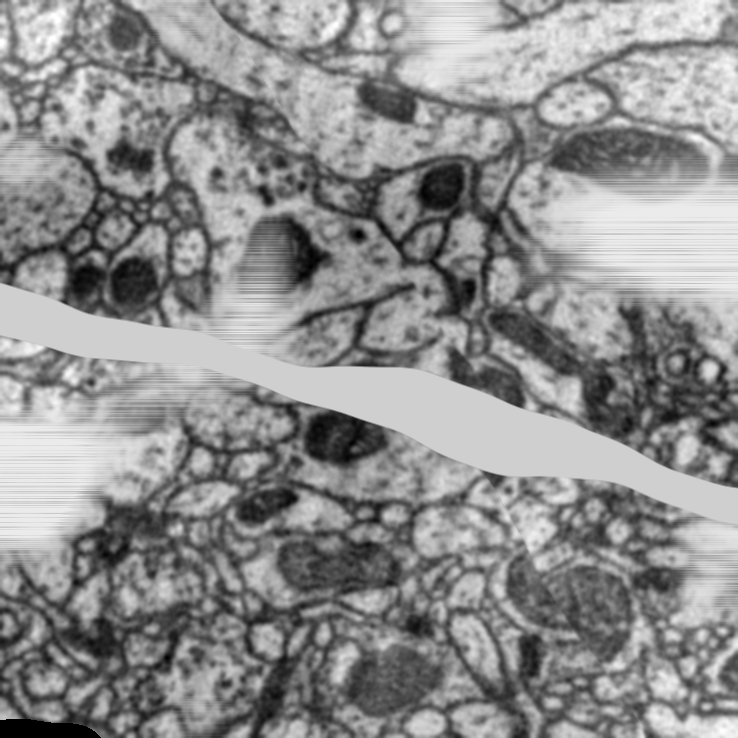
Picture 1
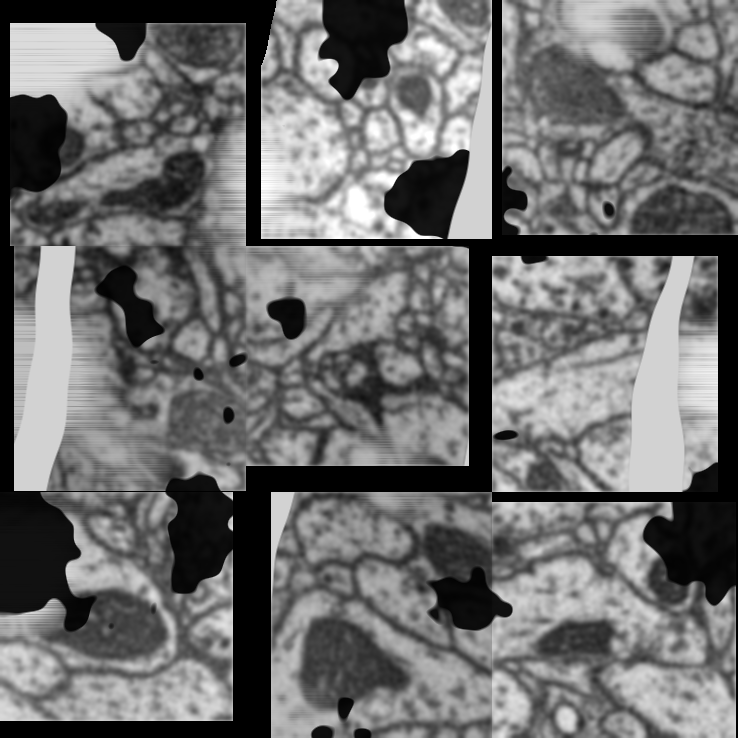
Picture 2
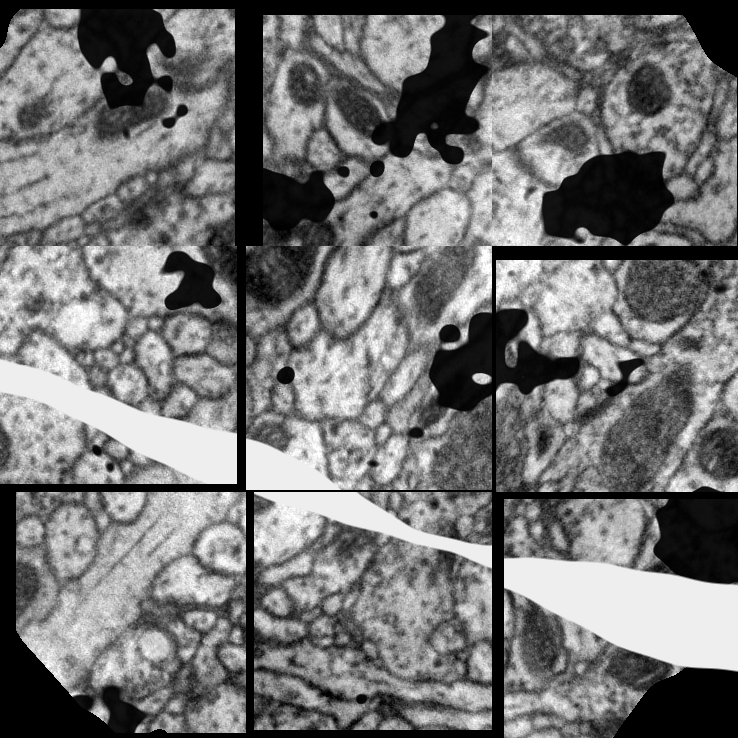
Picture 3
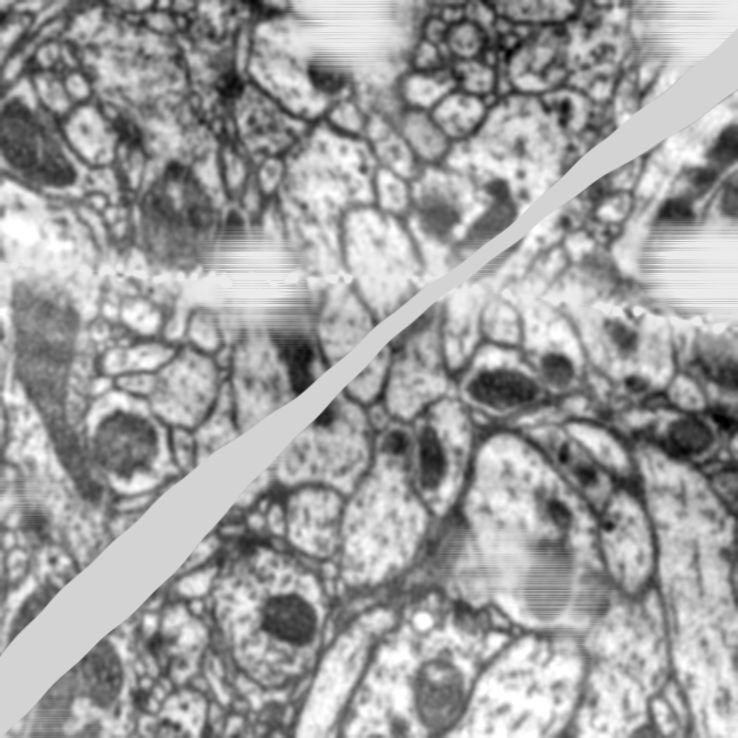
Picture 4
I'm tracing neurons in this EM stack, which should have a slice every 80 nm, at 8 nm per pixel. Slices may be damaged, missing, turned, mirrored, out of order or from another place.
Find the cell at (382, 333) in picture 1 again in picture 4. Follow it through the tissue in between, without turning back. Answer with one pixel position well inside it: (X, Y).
(348, 335)

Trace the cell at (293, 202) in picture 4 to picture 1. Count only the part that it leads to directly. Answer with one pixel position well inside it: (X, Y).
(224, 421)

